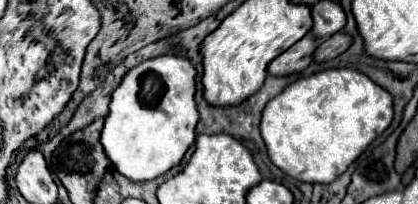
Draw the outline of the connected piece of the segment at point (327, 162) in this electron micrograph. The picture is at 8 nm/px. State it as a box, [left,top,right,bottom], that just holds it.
[260,69,394,183]

